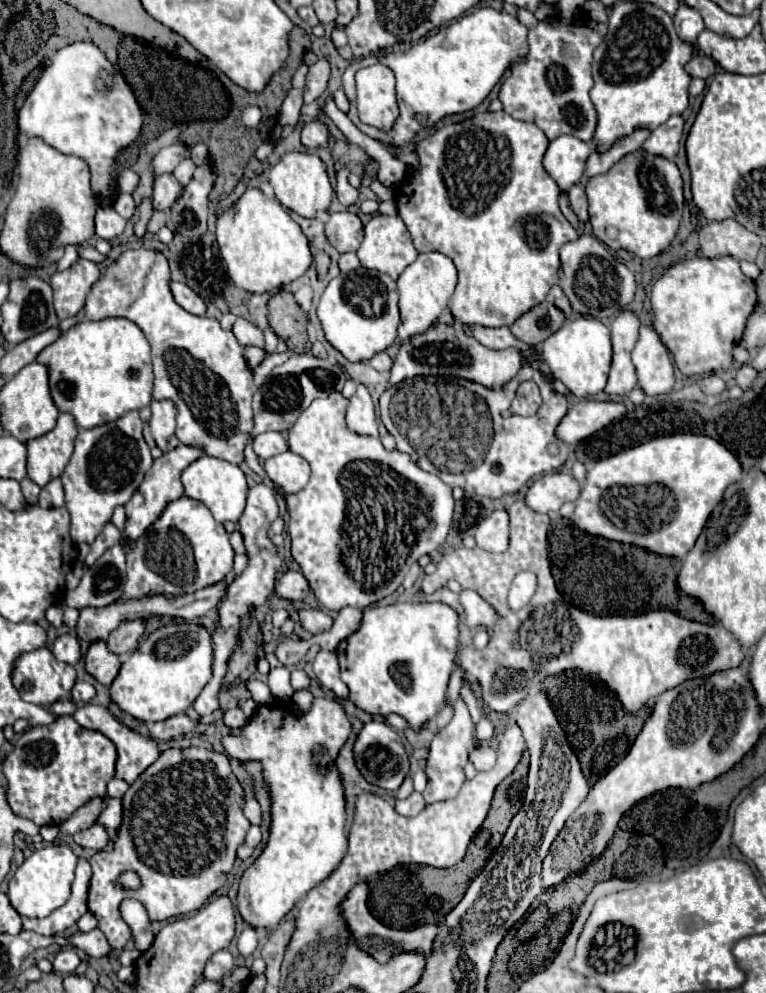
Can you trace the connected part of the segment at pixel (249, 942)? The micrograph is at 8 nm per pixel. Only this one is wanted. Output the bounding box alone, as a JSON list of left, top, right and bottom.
[238,927,256,957]

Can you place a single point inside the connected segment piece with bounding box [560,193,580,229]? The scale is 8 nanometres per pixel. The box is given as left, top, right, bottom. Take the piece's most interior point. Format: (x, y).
(564, 205)

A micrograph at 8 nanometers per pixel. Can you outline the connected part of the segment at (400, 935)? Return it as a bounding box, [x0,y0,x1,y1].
[340,881,438,963]

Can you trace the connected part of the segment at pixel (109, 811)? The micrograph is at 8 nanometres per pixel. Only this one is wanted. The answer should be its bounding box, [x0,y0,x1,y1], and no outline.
[96,799,122,829]

